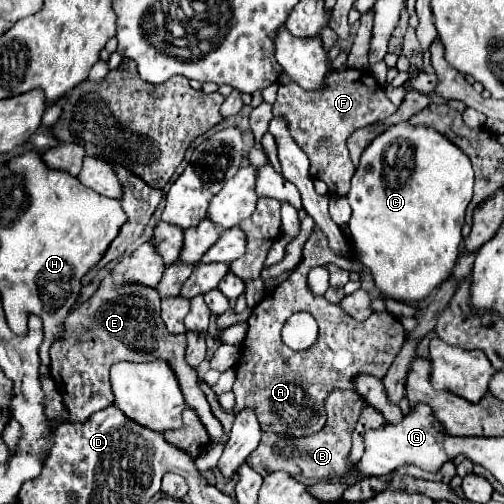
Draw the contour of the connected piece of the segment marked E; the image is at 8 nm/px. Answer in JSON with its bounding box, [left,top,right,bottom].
[50,275,226,443]

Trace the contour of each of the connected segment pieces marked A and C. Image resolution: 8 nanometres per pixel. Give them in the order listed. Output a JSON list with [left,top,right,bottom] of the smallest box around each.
[[232,227,406,437],[346,121,474,303]]

